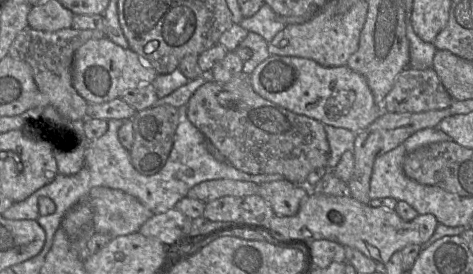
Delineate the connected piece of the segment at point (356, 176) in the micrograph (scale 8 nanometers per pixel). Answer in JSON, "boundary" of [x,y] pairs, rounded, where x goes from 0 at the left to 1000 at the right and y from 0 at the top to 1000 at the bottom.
{"boundary":[[[951,394],[875,412],[833,412],[808,405],[803,423],[778,464],[753,485],[746,555],[751,584],[748,620],[744,646],[736,664],[740,715],[770,745],[780,745],[784,734],[780,719],[782,653],[793,580],[799,569],[835,544],[882,478],[924,464],[939,431],[953,420],[958,416]]]}

